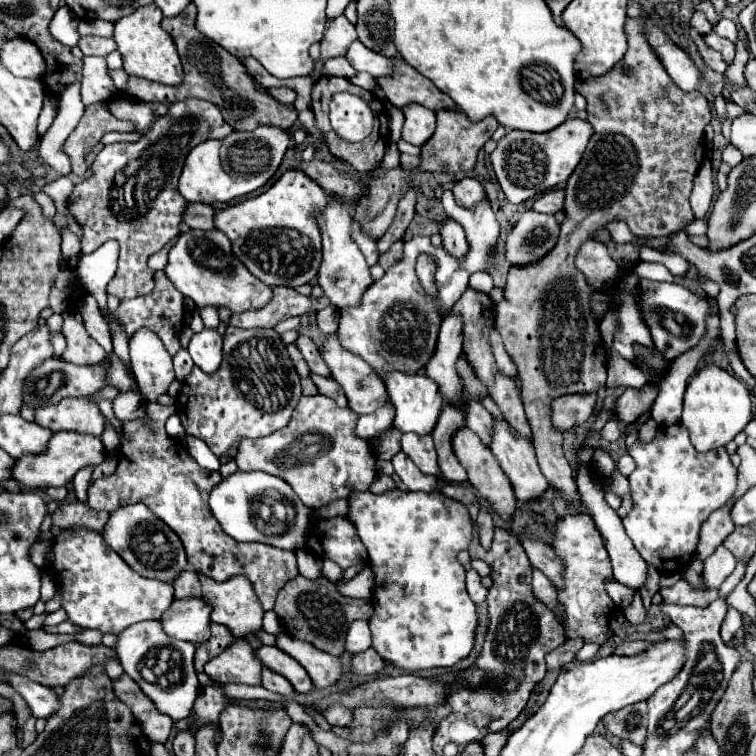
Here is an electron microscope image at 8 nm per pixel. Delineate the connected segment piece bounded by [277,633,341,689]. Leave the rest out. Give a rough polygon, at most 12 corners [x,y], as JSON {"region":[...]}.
{"region":[[277,635],[277,647],[305,667],[317,689],[339,681],[337,657],[301,639]]}

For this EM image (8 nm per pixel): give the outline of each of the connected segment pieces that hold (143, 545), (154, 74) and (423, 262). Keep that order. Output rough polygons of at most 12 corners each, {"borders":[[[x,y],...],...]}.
{"borders":[[[143,503],[113,511],[103,539],[133,571],[173,583],[181,539]],[[157,5],[115,23],[129,75],[179,85],[183,69]],[[421,255],[417,277],[427,295],[437,295],[433,259]]]}

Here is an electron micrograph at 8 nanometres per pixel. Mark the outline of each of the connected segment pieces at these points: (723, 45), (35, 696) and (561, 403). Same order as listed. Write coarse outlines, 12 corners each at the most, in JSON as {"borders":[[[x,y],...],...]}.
{"borders":[[[705,35],[705,43],[723,55],[727,65],[733,63],[735,45],[729,39]],[[21,675],[7,681],[27,701],[33,717],[53,715],[59,695]],[[595,393],[551,403],[553,427],[565,433],[593,413]]]}

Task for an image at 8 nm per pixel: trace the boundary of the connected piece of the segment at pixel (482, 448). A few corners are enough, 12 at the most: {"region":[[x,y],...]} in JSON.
{"region":[[473,431],[453,435],[453,451],[495,513],[511,519],[513,487]]}

